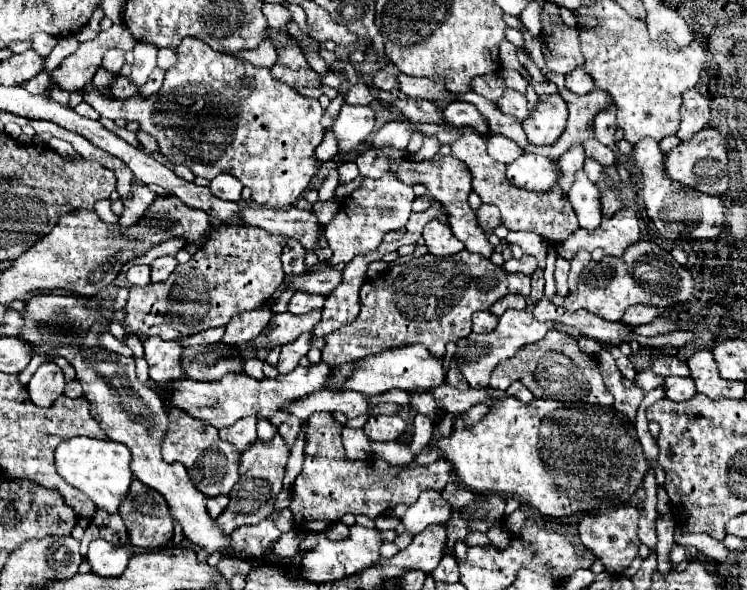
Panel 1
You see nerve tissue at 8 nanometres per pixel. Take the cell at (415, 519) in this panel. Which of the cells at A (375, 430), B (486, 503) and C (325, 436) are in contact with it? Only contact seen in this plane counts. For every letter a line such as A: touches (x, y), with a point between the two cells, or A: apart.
A: apart
B: touches (449, 505)
C: touches (422, 491)

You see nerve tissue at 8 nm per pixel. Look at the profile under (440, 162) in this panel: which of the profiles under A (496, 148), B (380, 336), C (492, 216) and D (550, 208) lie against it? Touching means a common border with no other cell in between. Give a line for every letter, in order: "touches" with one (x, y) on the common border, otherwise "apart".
A: apart
B: touches (476, 253)
C: touches (478, 223)
D: touches (467, 169)

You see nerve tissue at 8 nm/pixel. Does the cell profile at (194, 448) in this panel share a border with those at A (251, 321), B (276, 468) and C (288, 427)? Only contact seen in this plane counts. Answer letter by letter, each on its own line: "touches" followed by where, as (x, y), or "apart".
A: apart
B: touches (239, 474)
C: apart

